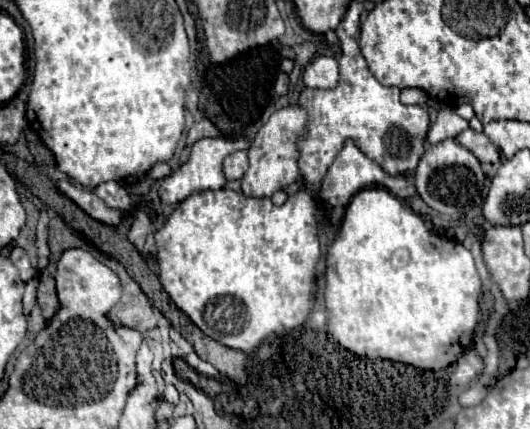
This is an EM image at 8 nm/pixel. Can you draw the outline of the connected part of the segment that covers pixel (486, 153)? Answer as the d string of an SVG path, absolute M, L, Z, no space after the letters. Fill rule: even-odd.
M465 129L463 133L459 133L459 137L455 137L455 141L459 141L459 145L463 145L465 149L471 149L471 153L475 153L475 157L479 161L497 163L501 159L499 149L483 133L475 133L473 129Z

